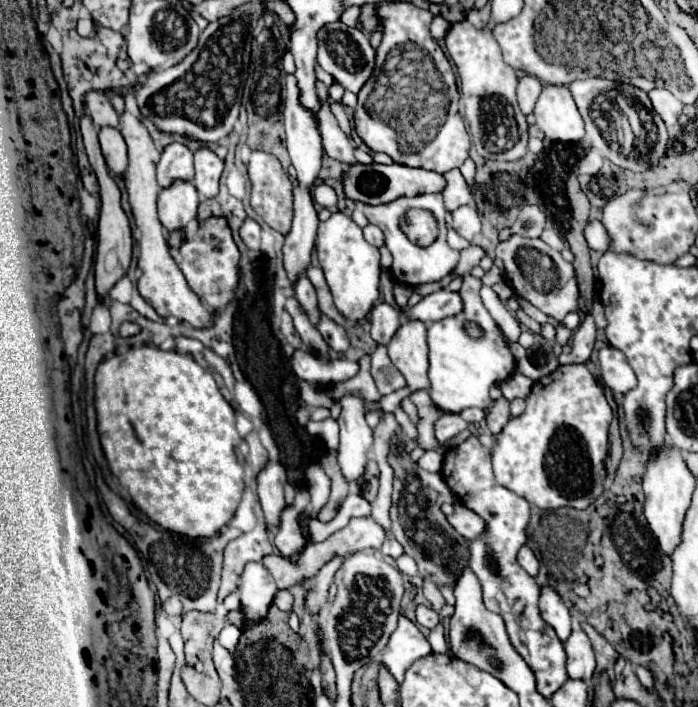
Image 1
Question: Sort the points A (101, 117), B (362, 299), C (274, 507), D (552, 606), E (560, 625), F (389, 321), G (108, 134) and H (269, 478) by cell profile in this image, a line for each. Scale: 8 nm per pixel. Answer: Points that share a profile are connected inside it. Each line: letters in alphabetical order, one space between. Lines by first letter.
A
B
C H
D E
F
G

